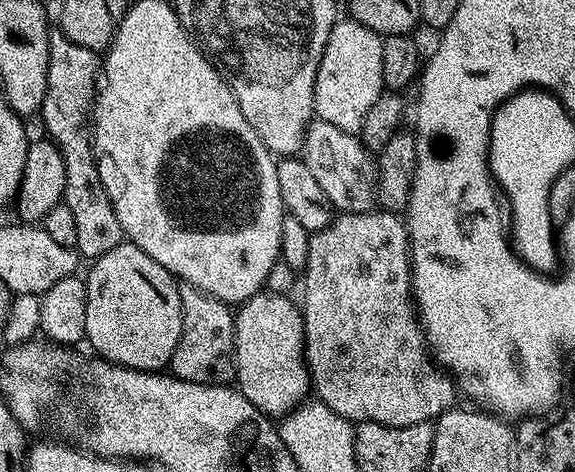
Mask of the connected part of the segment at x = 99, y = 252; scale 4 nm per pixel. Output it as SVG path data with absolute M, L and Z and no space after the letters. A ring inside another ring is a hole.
M60 29L49 32L49 64L47 65L47 93L39 112L39 122L46 126L48 139L59 149L63 157L65 170L64 203L75 216L76 252L82 260L92 261L103 257L103 253L111 253L125 239L123 229L119 225L119 217L115 217L112 201L107 197L107 189L99 177L97 156L91 138L91 108L95 92L99 86L99 76L103 71L103 59L98 52L87 49L83 45L75 45Z

